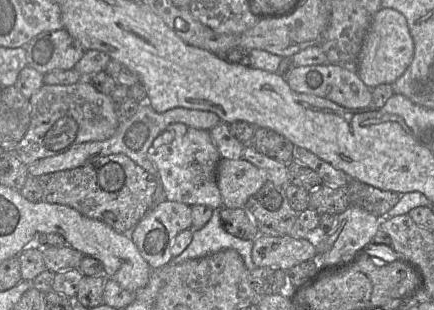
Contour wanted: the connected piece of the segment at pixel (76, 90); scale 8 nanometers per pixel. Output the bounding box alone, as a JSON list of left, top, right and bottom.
[16,80,120,165]

